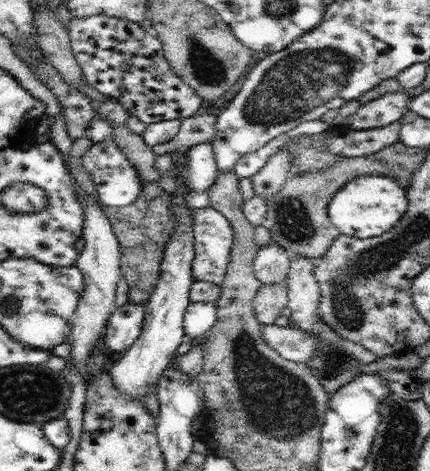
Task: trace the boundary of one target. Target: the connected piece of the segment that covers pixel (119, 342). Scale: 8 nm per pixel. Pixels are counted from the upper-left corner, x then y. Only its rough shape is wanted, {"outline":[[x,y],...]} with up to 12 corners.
{"outline":[[145,305],[114,308],[106,329],[110,353],[128,350],[143,329]]}

